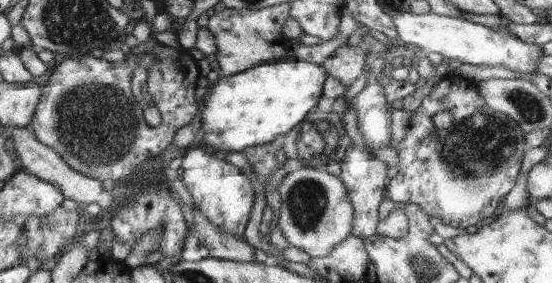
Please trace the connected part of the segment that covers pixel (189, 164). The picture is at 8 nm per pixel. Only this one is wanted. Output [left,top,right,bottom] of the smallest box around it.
[180,147,255,236]

